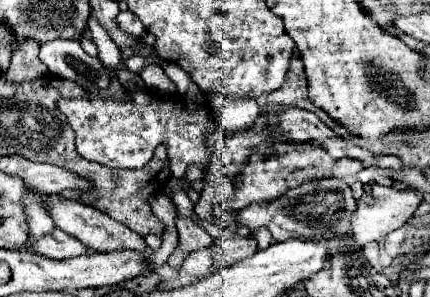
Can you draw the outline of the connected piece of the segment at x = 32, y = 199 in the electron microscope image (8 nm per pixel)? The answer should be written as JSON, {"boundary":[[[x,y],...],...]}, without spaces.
{"boundary":[[[32,191],[26,193],[23,206],[29,226],[29,238],[25,247],[29,252],[34,253],[32,242],[37,240],[37,238],[41,238],[41,236],[45,236],[45,234],[49,234],[55,228],[55,224],[49,216],[46,203],[42,200],[42,196],[39,193]]]}

